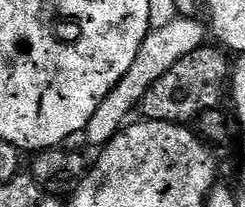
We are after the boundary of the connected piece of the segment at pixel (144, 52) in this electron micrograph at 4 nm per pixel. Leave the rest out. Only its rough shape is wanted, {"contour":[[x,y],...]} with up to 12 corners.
{"contour":[[177,16],[140,43],[82,132],[119,134],[150,88],[205,45],[205,23]]}

